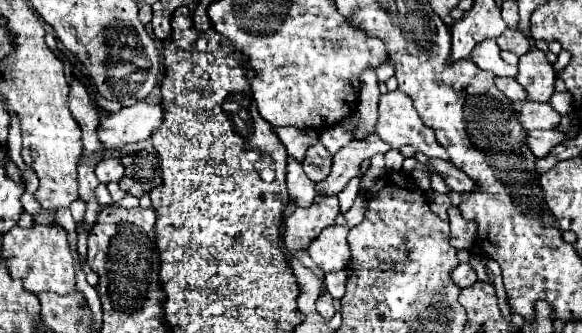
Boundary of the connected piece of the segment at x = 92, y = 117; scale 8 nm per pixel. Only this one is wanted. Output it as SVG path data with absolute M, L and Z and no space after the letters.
M72 76L72 84L70 84L70 92L68 92L68 106L70 106L70 112L72 112L74 120L82 128L84 154L92 154L92 152L102 154L104 146L98 140L100 114L90 104L88 90L86 90L86 86L76 76Z

